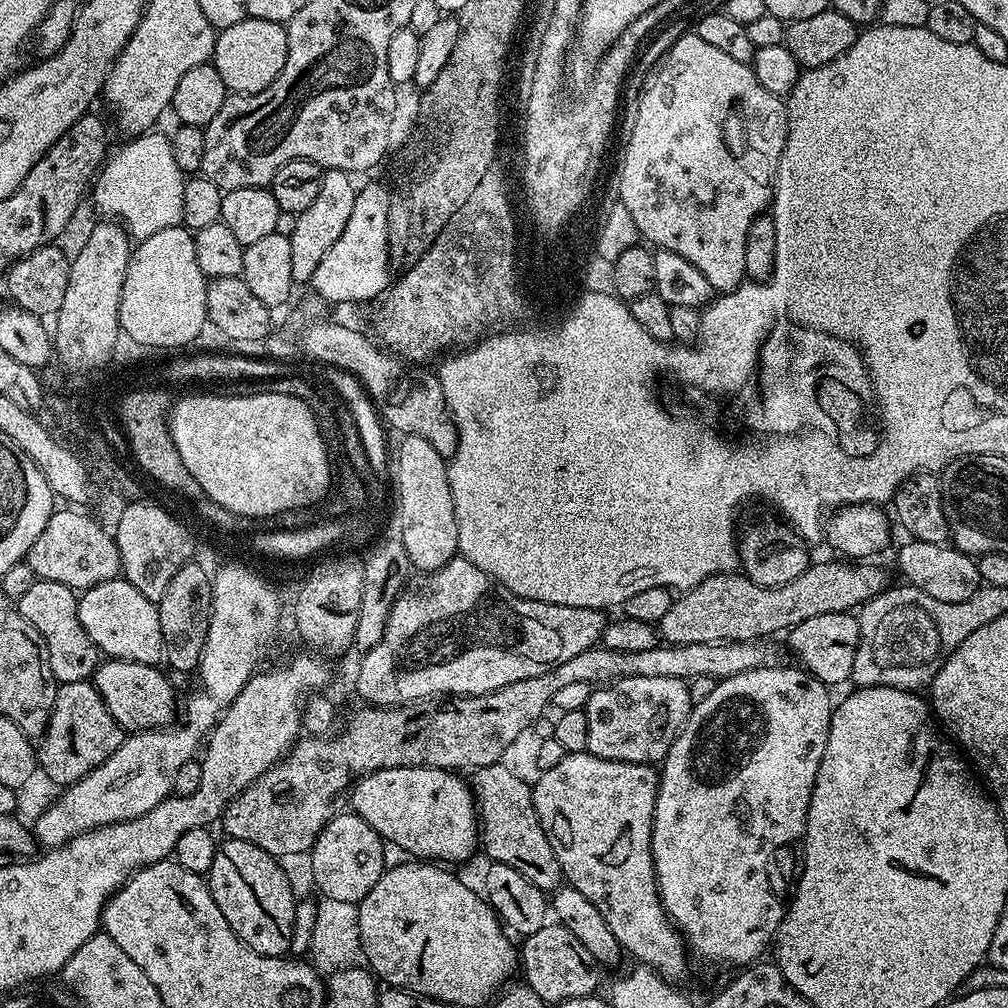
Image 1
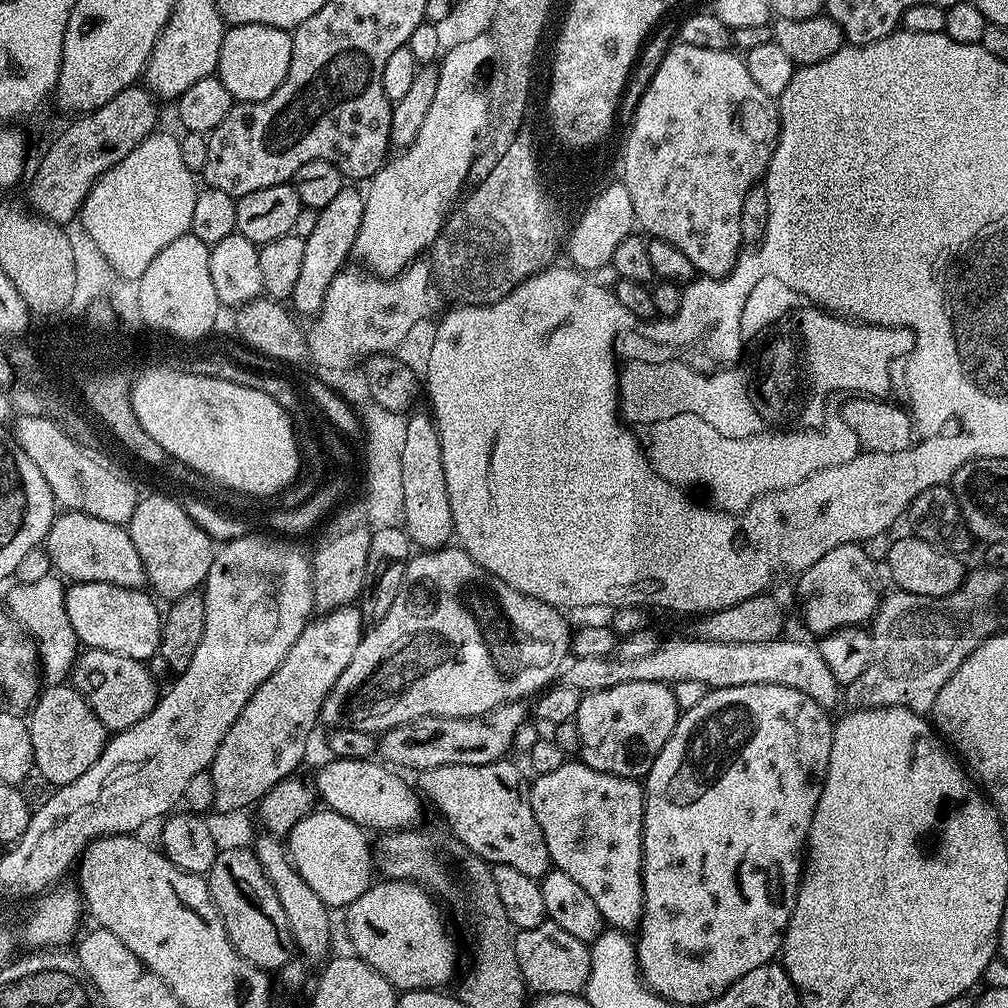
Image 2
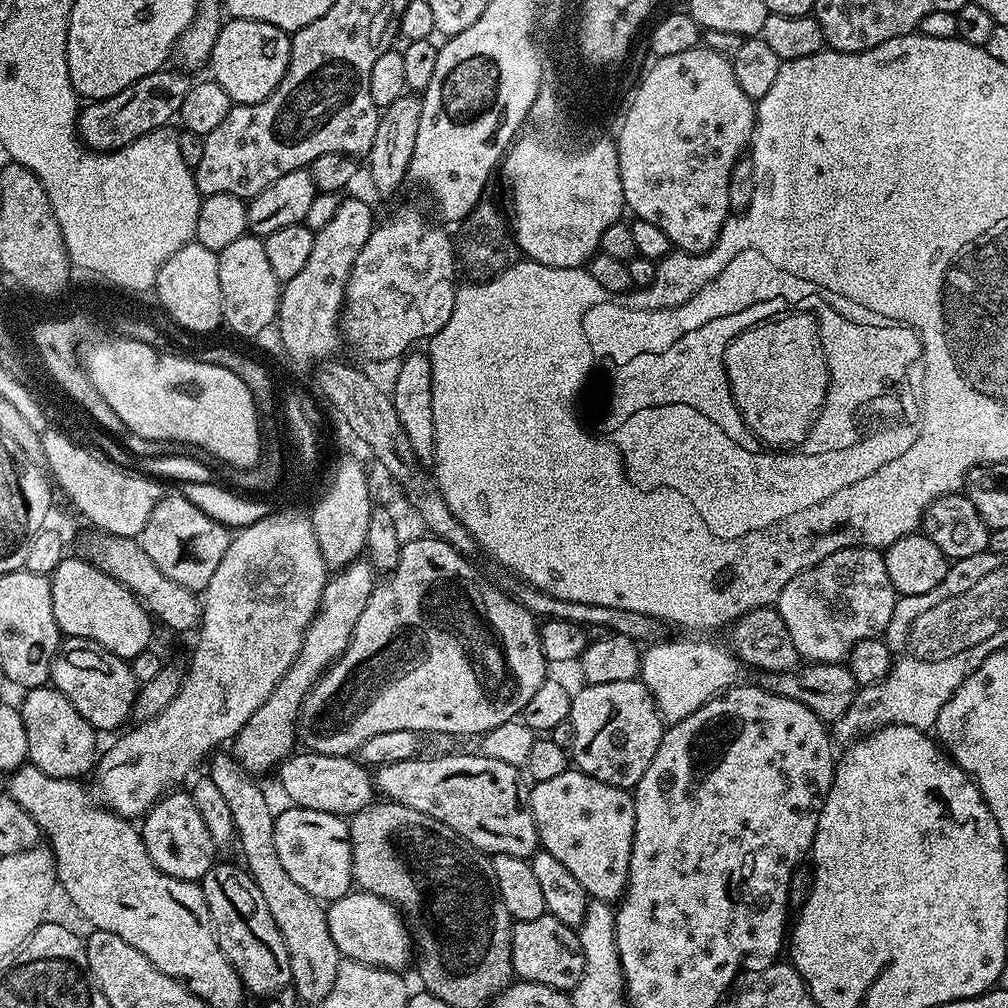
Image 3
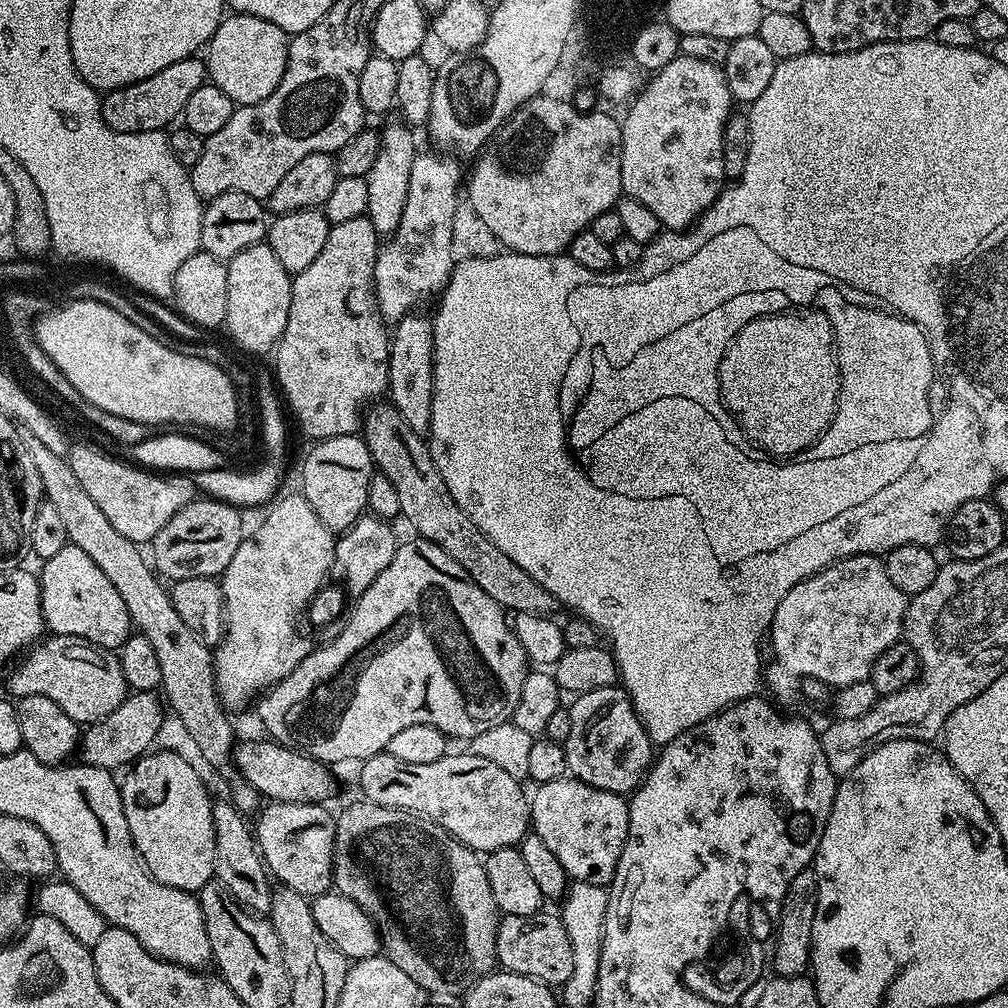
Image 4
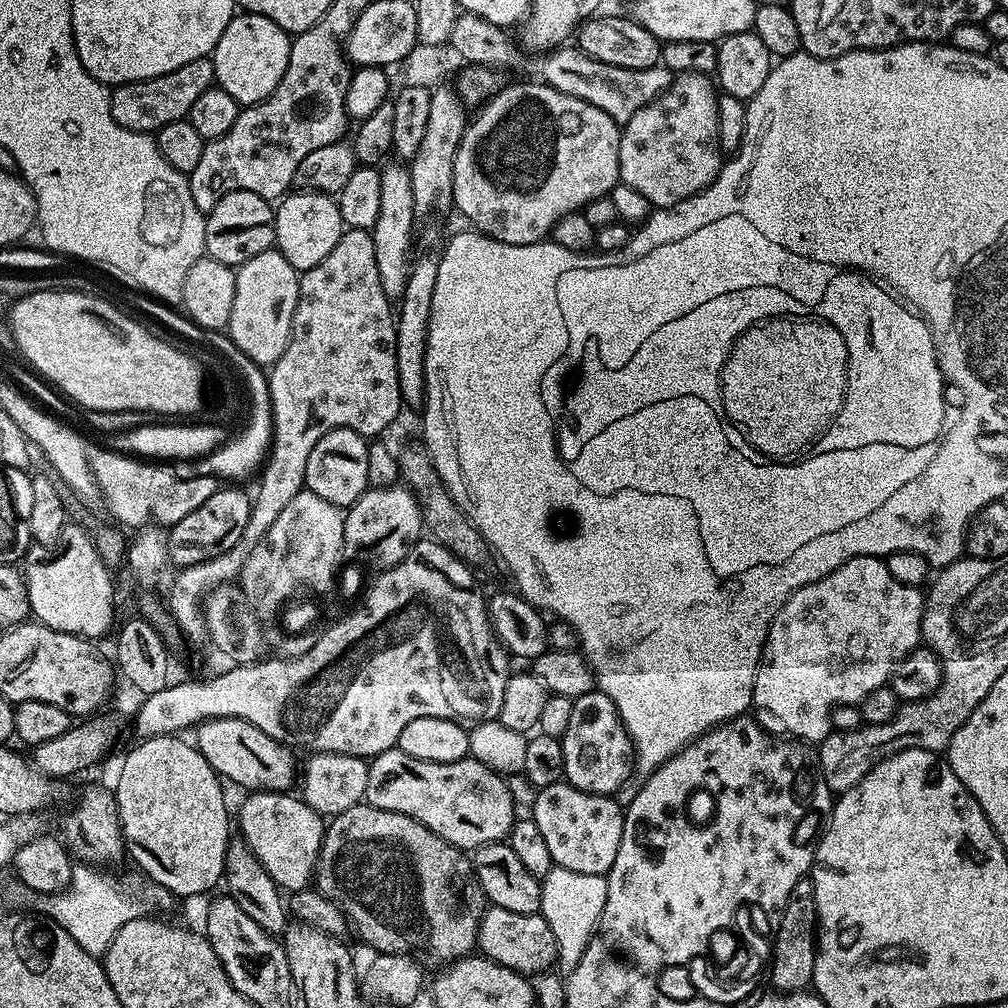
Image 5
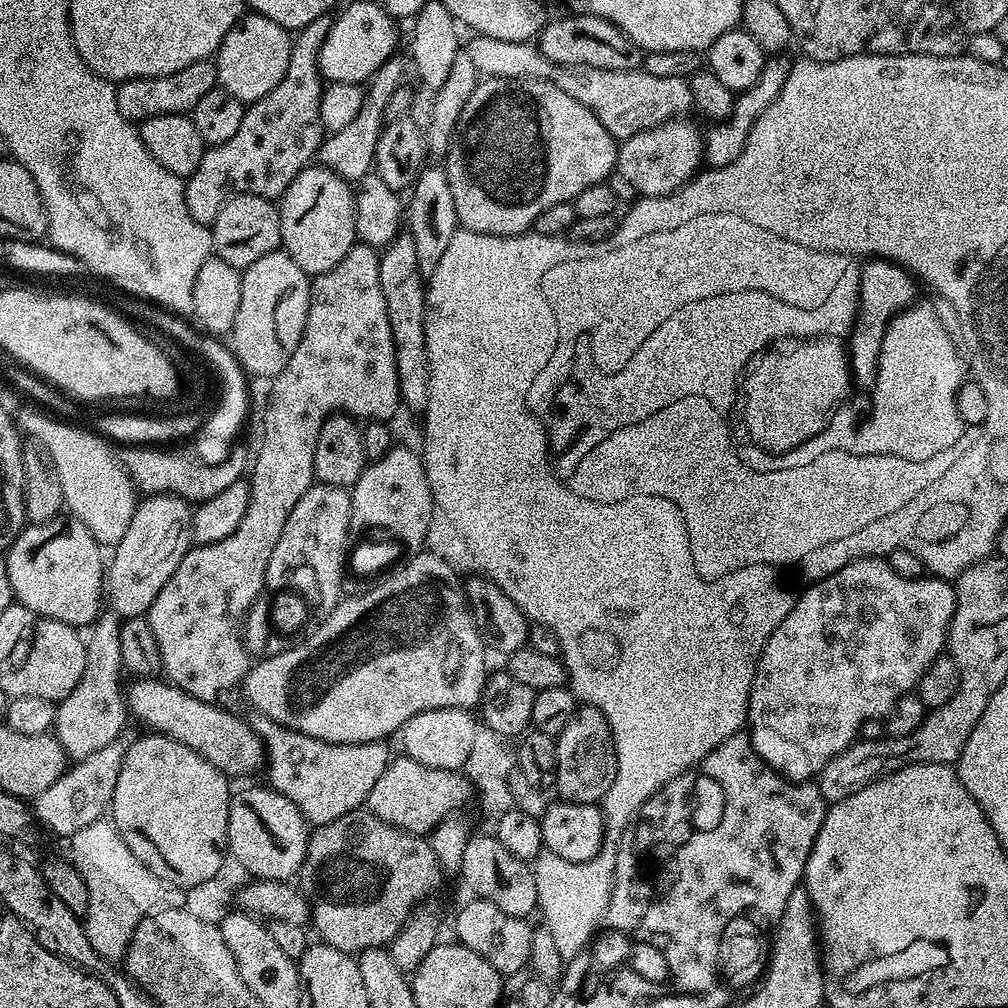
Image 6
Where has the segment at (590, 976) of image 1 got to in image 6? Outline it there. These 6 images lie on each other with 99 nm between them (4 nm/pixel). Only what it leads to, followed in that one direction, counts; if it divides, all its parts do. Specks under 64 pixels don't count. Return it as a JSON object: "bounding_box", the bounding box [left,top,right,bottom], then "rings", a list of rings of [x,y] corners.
{"bounding_box":[455,898,533,977],"rings":[[[468,898],[468,901],[456,912],[455,939],[465,944],[474,954],[486,958],[494,970],[505,977],[512,976],[529,967],[531,958],[531,938],[533,925],[522,916],[506,914],[506,910],[498,910],[494,902],[486,902],[479,898]]]}

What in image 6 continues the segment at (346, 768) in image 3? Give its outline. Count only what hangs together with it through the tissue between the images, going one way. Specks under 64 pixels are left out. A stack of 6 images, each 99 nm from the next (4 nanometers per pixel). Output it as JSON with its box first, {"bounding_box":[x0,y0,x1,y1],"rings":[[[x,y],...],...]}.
{"bounding_box":[126,678,265,778],"rings":[[[136,678],[131,682],[133,684],[126,688],[129,713],[135,719],[137,716],[142,723],[149,724],[153,733],[190,746],[190,750],[206,758],[206,762],[213,764],[229,778],[248,776],[265,767],[264,741],[247,719],[244,721],[242,717],[219,708],[219,703],[194,698],[175,684],[160,678]]]}

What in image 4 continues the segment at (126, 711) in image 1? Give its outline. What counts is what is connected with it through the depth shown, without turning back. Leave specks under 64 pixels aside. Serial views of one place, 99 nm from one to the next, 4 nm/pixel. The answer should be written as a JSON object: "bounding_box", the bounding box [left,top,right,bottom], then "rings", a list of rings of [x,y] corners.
{"bounding_box":[8,635,130,726],"rings":[[[49,635],[27,649],[20,662],[8,676],[8,688],[13,692],[11,695],[16,698],[50,698],[50,702],[54,702],[65,714],[70,714],[70,718],[81,726],[98,722],[106,718],[106,714],[114,714],[130,692],[123,678],[119,655],[76,636]]]}

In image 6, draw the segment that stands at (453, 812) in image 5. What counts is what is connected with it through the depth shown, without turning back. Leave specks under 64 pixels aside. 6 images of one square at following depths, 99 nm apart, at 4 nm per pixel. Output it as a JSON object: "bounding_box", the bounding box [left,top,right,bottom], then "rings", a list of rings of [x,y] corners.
{"bounding_box":[366,755,474,834],"rings":[[[406,755],[389,759],[386,770],[382,770],[382,778],[374,782],[374,790],[370,790],[366,801],[367,811],[382,822],[400,828],[403,832],[430,834],[443,820],[453,815],[452,808],[460,808],[468,799],[473,799],[474,787],[463,771],[438,770],[430,766],[422,766],[422,762],[414,762]]]}

